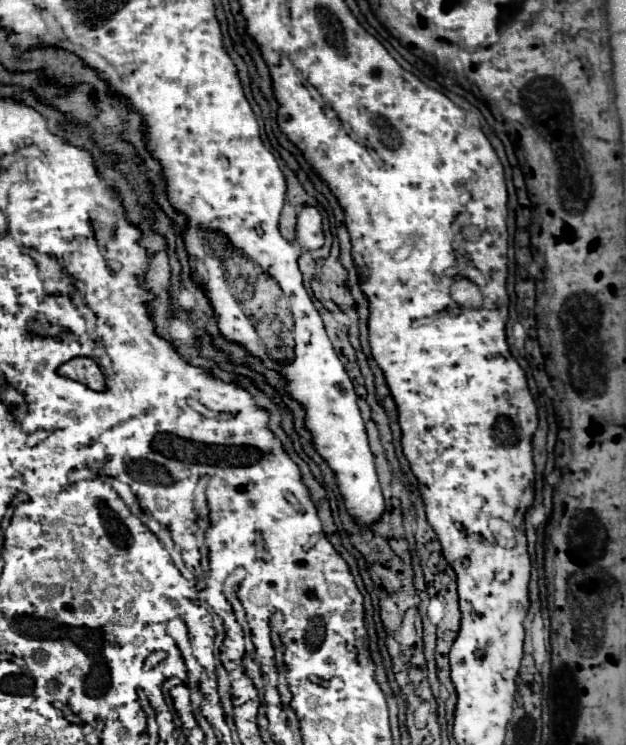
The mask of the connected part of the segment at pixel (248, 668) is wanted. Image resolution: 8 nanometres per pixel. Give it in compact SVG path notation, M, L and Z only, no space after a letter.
M243 658L242 663L247 676L253 681L255 687L259 692L259 695L264 695L264 683L261 677L259 665L256 664L256 662L251 658Z

